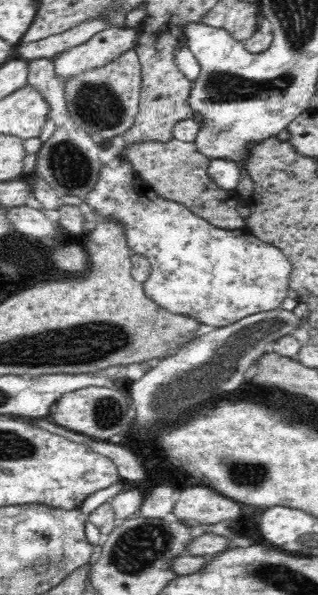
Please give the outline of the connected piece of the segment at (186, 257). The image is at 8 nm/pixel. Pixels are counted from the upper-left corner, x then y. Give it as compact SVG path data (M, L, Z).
M122 161L116 168L104 165L95 189L85 196L85 202L88 209L100 214L100 219L110 217L122 221L129 247L134 253L146 257L151 264L149 279L143 283L146 296L168 312L220 328L251 314L280 308L287 297L291 264L277 246L260 240L247 229L218 228L194 215L182 203L158 196L130 163Z

